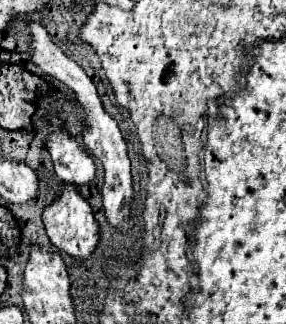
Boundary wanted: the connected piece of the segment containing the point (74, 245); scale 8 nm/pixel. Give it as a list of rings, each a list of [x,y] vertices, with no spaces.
[[[62,185],[60,195],[44,207],[42,211],[42,221],[46,227],[46,233],[52,241],[52,245],[56,245],[60,251],[68,253],[74,259],[88,259],[92,255],[92,251],[96,249],[98,243],[98,225],[94,219],[94,213],[88,205],[88,201],[80,195],[76,185]]]

